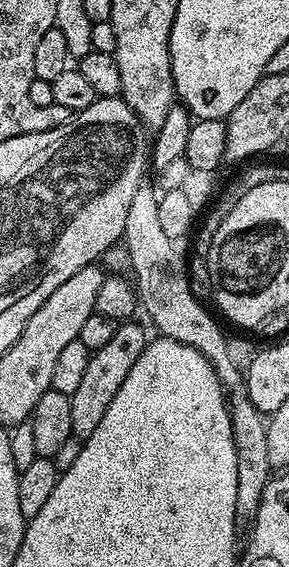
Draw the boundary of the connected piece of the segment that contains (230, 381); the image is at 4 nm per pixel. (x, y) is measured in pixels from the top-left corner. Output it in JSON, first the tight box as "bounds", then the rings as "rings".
{"bounds":[121,183,273,531],"rings":[[[142,183],[137,187],[137,191],[133,194],[133,200],[129,202],[129,215],[125,219],[125,231],[123,232],[121,245],[122,248],[127,248],[127,257],[129,260],[131,260],[132,271],[135,272],[135,277],[133,276],[133,284],[135,287],[135,292],[139,295],[139,304],[141,306],[142,312],[147,312],[148,319],[151,320],[157,328],[159,328],[158,332],[162,334],[162,336],[173,339],[177,343],[185,343],[189,347],[193,347],[197,351],[201,351],[201,355],[205,355],[205,359],[209,359],[209,363],[213,368],[215,368],[215,373],[219,376],[219,382],[224,387],[224,390],[227,394],[227,407],[229,410],[229,416],[231,418],[231,426],[233,427],[233,447],[237,451],[237,507],[235,508],[235,528],[239,531],[250,531],[253,527],[253,523],[257,519],[257,507],[261,507],[261,495],[265,491],[267,482],[270,481],[273,476],[273,470],[271,468],[271,464],[269,463],[269,439],[267,438],[267,421],[265,420],[264,414],[260,413],[259,408],[257,408],[257,406],[254,405],[254,403],[252,403],[252,401],[249,399],[244,370],[240,368],[240,366],[239,369],[237,366],[235,366],[235,361],[233,358],[231,358],[231,349],[229,346],[227,346],[227,337],[225,334],[223,334],[222,327],[219,326],[218,323],[215,322],[209,314],[207,314],[206,307],[203,306],[197,298],[195,298],[195,293],[193,290],[191,290],[191,281],[189,278],[187,278],[187,265],[185,262],[183,262],[182,255],[179,254],[179,245],[176,244],[174,240],[171,240],[168,235],[165,235],[164,230],[161,228],[160,212],[158,211],[159,199],[160,194],[158,192],[155,193],[154,187],[149,185],[149,183]]]}

